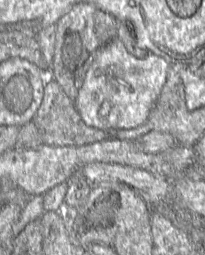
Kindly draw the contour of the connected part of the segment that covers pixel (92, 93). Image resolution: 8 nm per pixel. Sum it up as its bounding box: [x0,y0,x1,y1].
[74,36,170,132]

